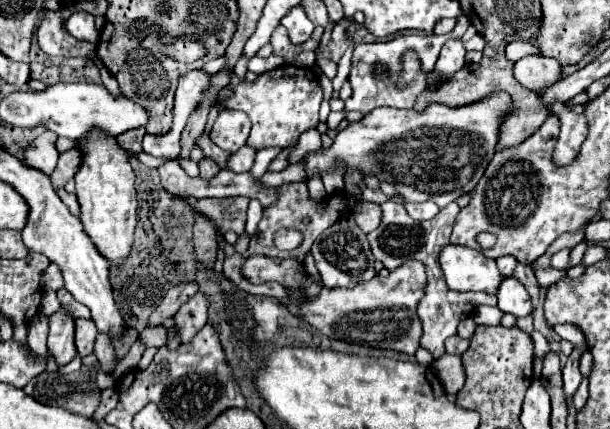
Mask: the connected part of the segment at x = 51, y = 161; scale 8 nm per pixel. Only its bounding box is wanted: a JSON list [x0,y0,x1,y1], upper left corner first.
[23,130,59,174]

